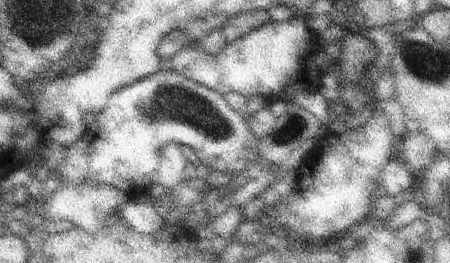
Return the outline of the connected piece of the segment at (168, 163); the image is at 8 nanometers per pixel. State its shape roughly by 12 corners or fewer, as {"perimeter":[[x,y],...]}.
{"perimeter":[[181,144],[163,148],[155,174],[163,194],[185,182]]}

